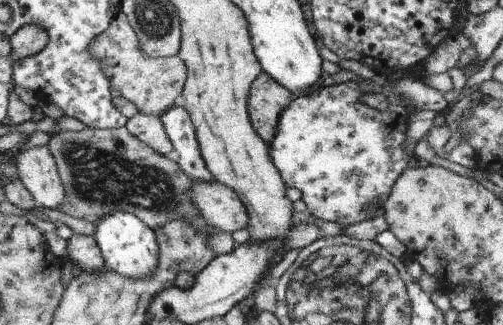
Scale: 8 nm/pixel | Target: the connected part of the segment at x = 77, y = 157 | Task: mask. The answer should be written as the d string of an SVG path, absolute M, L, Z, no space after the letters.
M125 127L109 130L98 128L84 128L80 131L62 130L52 134L46 147L48 147L50 155L54 157L64 190L64 199L56 207L58 211L93 224L100 221L104 215L126 212L140 219L153 231L162 227L166 221L186 221L195 230L204 231L206 246L210 247L210 251L215 256L230 253L235 248L230 233L210 227L200 217L198 209L190 201L190 187L193 186L193 181L180 171L178 164L159 153L154 153L144 143L140 143L138 139L132 137Z

